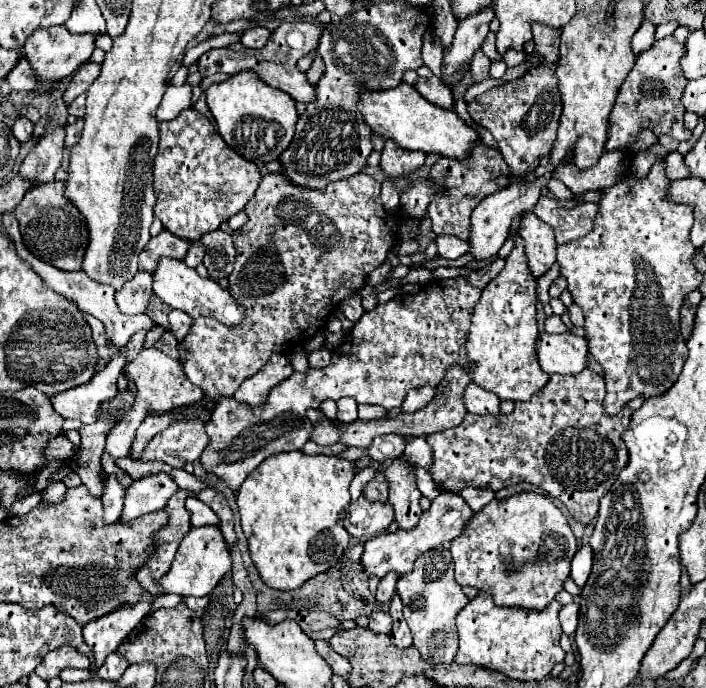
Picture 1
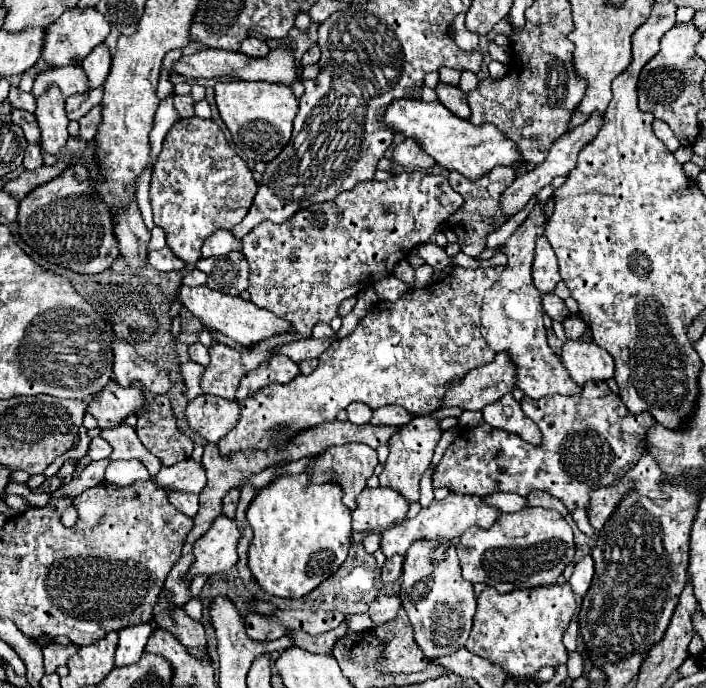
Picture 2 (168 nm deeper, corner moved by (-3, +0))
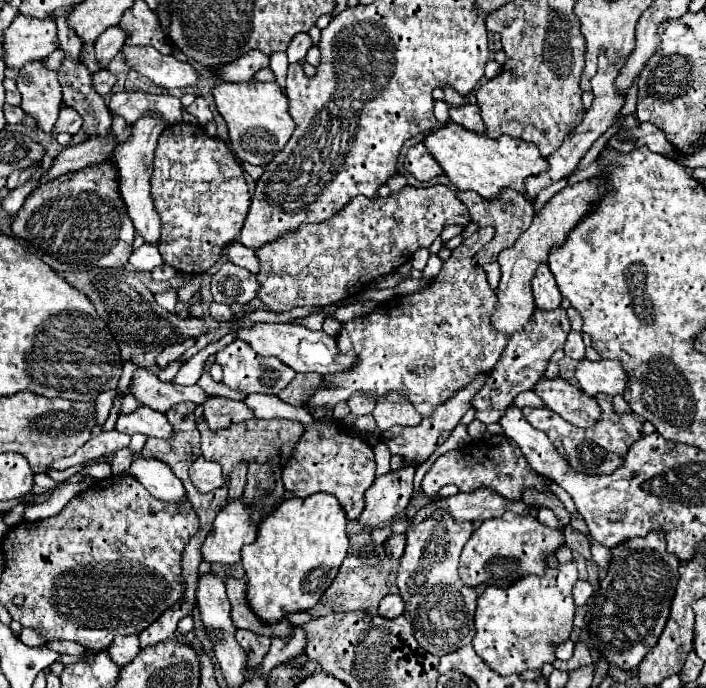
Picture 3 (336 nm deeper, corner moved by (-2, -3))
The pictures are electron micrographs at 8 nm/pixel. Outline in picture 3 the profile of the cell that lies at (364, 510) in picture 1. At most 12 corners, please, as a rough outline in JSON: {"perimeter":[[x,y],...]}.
{"perimeter":[[414,467],[374,479],[358,517],[392,525],[410,503]]}

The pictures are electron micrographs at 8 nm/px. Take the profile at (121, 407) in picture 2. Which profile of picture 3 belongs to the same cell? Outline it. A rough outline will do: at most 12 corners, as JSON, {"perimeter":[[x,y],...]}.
{"perimeter":[[150,409],[118,413],[118,433],[170,437],[168,419]]}

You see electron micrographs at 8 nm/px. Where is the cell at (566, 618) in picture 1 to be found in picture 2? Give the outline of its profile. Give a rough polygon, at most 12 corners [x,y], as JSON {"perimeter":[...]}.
{"perimeter":[[577,622],[569,624],[563,644],[567,652],[575,652],[577,648]]}

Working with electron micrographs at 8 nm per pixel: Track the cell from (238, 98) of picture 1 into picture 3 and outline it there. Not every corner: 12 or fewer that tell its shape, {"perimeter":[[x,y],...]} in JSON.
{"perimeter":[[218,83],[232,153],[266,165],[294,133],[278,83]]}

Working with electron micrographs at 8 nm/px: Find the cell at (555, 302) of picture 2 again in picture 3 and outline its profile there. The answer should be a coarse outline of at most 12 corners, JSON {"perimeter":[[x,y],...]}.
{"perimeter":[[562,307],[514,333],[472,407],[504,411],[564,347]]}

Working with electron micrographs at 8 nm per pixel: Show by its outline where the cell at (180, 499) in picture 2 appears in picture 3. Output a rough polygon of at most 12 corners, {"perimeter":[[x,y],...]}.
{"perimeter":[[138,459],[128,473],[160,501],[182,505],[184,483],[158,459]]}

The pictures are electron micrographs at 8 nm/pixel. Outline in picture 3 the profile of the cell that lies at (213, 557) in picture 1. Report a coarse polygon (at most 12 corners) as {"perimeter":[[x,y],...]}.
{"perimeter":[[228,501],[202,545],[206,563],[232,565],[254,543],[250,509]]}

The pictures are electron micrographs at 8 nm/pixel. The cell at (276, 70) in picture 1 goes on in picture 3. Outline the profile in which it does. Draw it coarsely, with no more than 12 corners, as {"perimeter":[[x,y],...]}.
{"perimeter":[[124,45],[130,69],[164,89],[194,85],[188,61],[154,47]]}

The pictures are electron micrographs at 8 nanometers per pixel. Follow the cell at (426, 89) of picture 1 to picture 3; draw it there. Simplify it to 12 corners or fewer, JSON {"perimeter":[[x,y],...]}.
{"perimeter":[[450,107],[450,119],[468,131],[484,131],[480,107]]}

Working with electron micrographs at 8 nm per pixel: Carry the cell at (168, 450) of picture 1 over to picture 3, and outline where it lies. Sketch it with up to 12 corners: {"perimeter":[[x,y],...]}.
{"perimeter":[[208,397],[202,417],[210,431],[220,431],[254,417],[242,401]]}

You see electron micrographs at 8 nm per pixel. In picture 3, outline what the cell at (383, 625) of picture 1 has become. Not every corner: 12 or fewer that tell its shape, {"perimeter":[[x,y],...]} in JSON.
{"perimeter":[[386,595],[378,605],[378,615],[394,619],[404,613],[400,595]]}

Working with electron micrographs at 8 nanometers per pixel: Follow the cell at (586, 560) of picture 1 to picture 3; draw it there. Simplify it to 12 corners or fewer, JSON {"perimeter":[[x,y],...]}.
{"perimeter":[[588,581],[574,585],[574,603],[584,605],[594,593]]}

